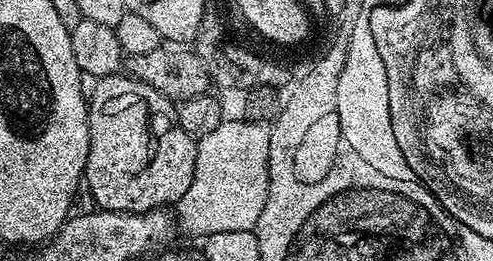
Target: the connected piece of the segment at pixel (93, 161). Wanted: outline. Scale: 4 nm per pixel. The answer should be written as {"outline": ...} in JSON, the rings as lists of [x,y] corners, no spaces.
{"outline":[[[120,72],[99,80],[87,103],[89,120],[89,156],[85,171],[85,190],[91,193],[99,210],[116,210],[122,214],[144,214],[150,210],[171,208],[193,184],[197,164],[197,142],[179,123],[176,103],[161,96],[140,78]]]}

